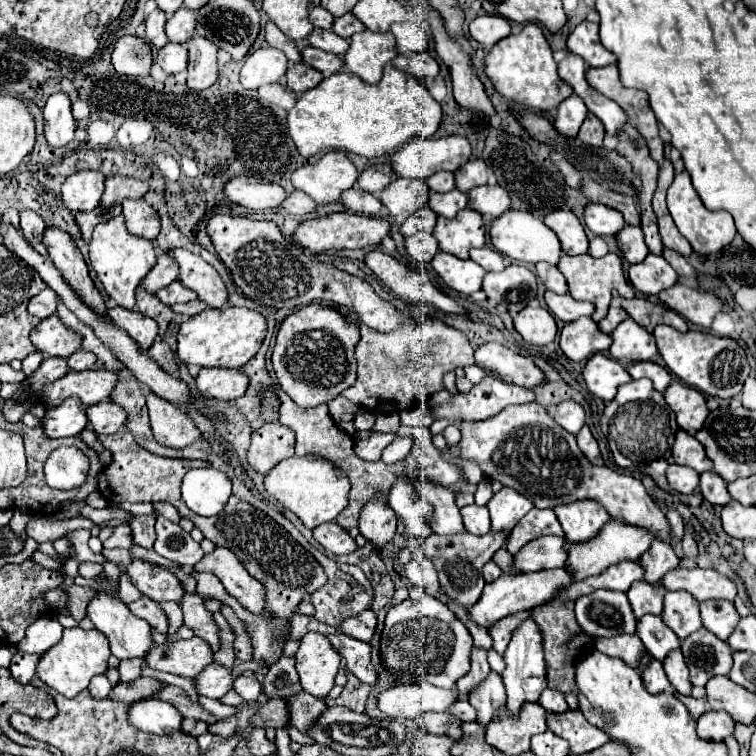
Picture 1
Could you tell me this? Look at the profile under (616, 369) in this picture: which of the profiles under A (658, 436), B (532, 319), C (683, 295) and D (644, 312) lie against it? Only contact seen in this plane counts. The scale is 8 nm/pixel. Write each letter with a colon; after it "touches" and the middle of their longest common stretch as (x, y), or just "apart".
A: touches (621, 385)
B: apart
C: apart
D: apart

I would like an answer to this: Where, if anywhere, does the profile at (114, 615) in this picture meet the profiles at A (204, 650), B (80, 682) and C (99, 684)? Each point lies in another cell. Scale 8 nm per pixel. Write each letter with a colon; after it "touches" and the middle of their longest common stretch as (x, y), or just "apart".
A: touches (148, 651)
B: touches (106, 637)
C: apart

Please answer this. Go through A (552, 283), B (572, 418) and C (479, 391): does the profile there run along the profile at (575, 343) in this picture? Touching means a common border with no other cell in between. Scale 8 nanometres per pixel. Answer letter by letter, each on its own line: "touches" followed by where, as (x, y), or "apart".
A: apart
B: apart
C: apart

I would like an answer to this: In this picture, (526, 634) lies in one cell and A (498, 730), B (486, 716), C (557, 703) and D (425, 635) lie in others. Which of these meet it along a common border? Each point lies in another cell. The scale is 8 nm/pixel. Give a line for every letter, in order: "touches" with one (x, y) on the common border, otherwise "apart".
A: touches (520, 710)
B: touches (504, 689)
C: touches (541, 693)
D: apart

